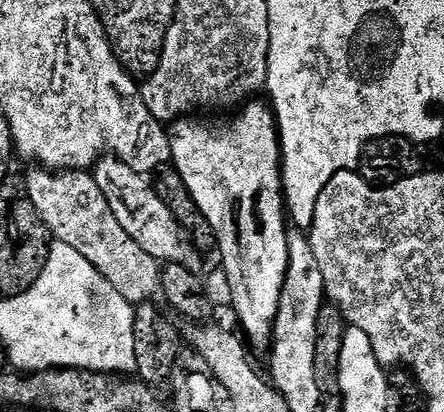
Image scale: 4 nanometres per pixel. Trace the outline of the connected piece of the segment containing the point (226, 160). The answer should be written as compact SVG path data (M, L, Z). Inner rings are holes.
M250 101L236 112L234 119L217 119L221 117L209 117L213 119L201 119L205 117L182 117L168 128L169 140L171 141L171 160L172 166L176 167L178 173L183 177L183 181L187 185L187 189L191 193L191 197L195 197L195 205L199 205L199 209L203 213L203 217L207 217L207 221L211 225L211 229L217 238L216 250L221 251L220 270L227 273L227 281L229 282L228 302L233 302L233 311L237 314L237 319L241 322L244 338L247 340L250 348L258 347L262 353L270 350L273 341L273 322L277 316L279 309L279 297L283 293L283 281L287 273L287 265L289 264L289 231L285 227L285 219L287 223L287 199L281 196L281 187L283 188L283 172L281 170L281 141L277 133L277 120L273 118L272 110L264 102Z

